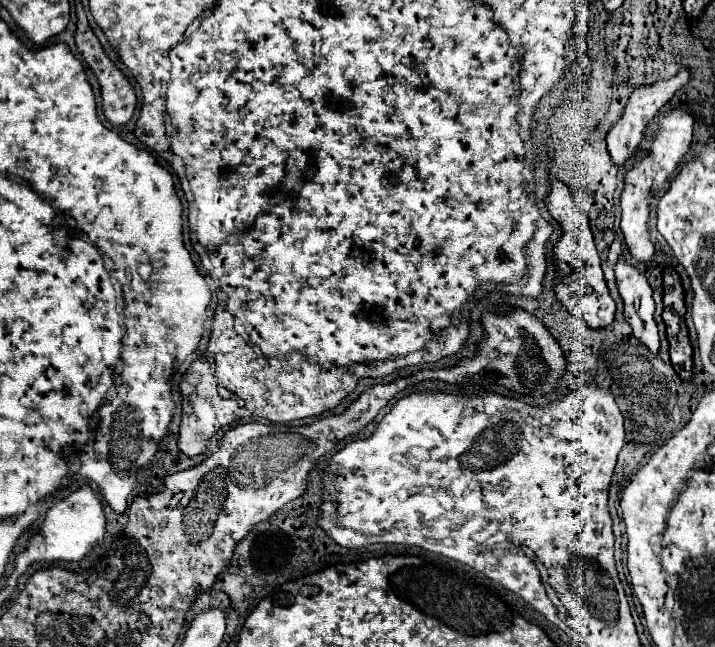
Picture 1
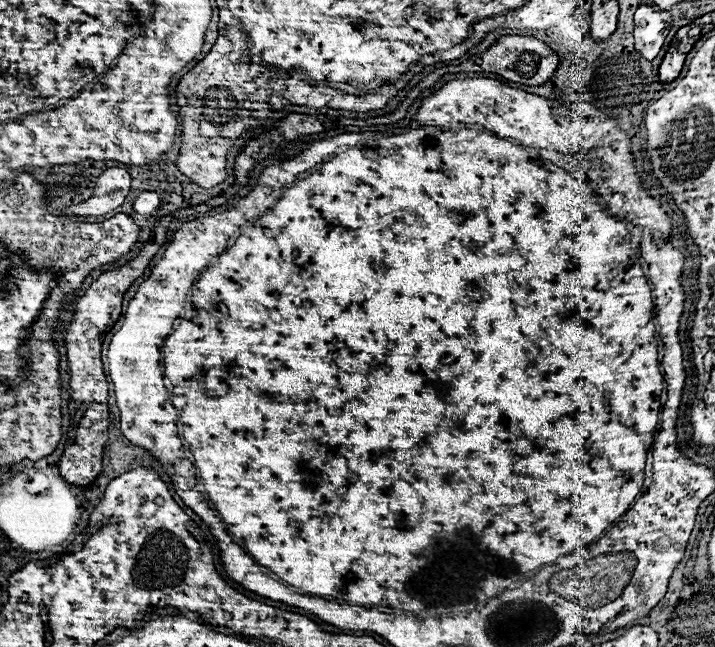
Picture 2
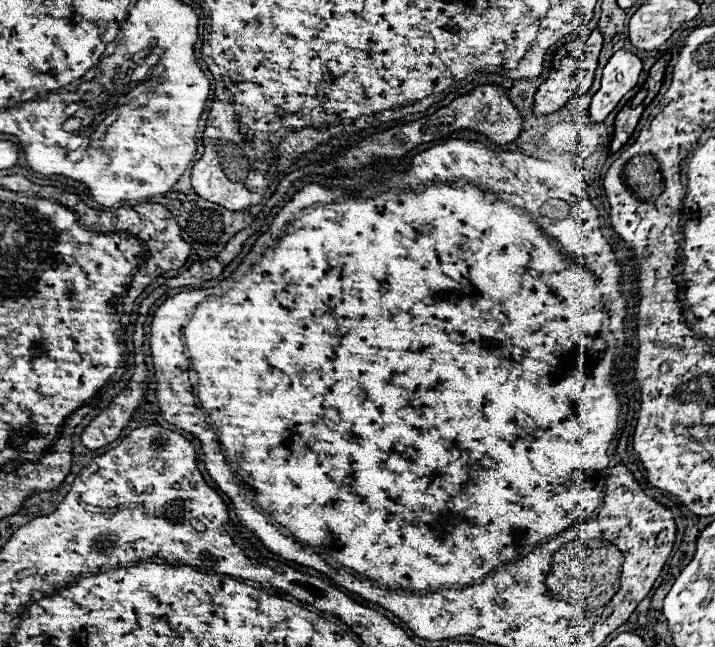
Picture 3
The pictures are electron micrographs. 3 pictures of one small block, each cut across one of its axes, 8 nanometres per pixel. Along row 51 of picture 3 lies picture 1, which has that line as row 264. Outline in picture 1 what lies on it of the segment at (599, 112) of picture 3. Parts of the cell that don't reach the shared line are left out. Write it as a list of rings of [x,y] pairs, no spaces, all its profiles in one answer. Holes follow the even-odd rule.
[[[620,258],[616,266],[616,282],[624,300],[624,318],[632,326],[634,336],[646,344],[652,354],[658,354],[658,324],[654,320],[654,300],[646,278]]]

